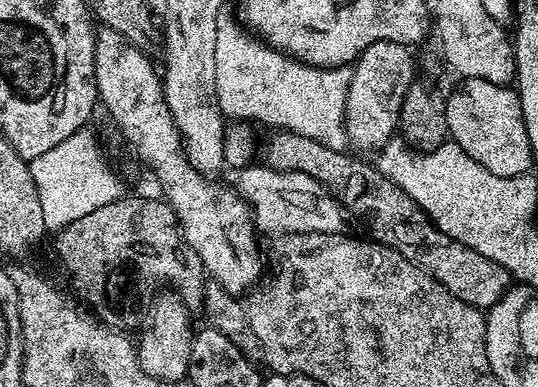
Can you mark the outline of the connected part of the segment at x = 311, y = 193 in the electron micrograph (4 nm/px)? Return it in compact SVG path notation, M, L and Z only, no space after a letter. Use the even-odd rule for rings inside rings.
M267 165L256 166L241 167L235 172L234 189L247 201L248 208L252 210L252 221L257 232L276 231L275 233L293 235L294 233L334 233L343 228L346 215L337 203L335 194L314 177L297 171L276 171Z

